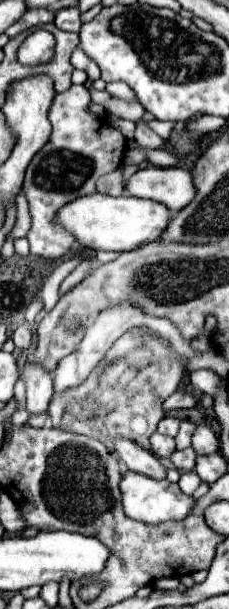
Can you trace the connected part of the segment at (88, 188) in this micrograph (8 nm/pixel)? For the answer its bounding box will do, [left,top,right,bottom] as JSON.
[24,84,126,258]

